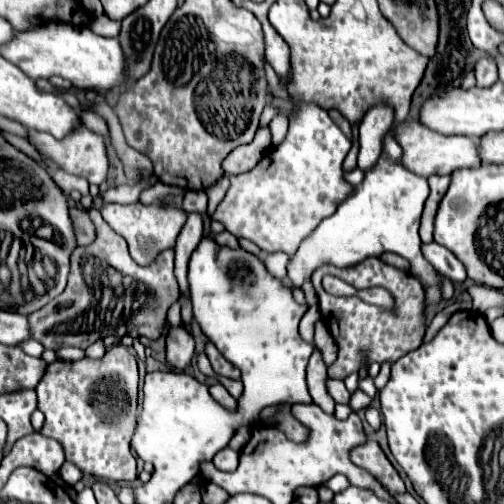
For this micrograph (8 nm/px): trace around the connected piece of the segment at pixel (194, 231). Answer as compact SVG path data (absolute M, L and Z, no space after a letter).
M188 214L188 222L184 224L176 244L174 244L174 254L176 254L176 280L180 286L180 296L190 298L188 290L188 262L190 254L196 250L196 246L202 240L202 216L200 214Z

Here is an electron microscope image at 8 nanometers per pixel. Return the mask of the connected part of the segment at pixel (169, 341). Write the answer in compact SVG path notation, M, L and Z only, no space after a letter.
M170 328L166 336L166 362L174 370L190 366L194 356L194 338L184 328Z

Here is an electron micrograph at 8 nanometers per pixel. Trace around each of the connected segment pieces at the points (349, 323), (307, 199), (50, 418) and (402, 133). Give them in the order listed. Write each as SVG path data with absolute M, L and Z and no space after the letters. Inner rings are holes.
M366 258L364 262L344 268L344 270L324 264L314 270L312 284L314 284L318 300L320 300L318 306L320 306L322 320L338 344L338 360L328 368L330 378L344 380L350 372L358 372L362 352L368 354L368 362L384 362L384 360L396 362L400 356L416 350L423 343L427 327L424 314L425 293L422 284L416 282L414 276L384 264L380 258ZM324 274L334 274L354 286L384 286L394 298L394 308L384 310L384 308L374 308L372 304L366 304L360 298L330 296L322 288Z
M298 102L294 108L294 114L290 118L290 126L286 132L286 138L272 148L250 172L230 176L230 188L224 196L224 200L218 204L212 220L218 220L226 226L228 232L234 236L248 238L260 246L264 254L272 252L286 252L288 256L296 254L300 248L300 242L316 230L316 226L334 214L336 206L352 192L352 186L344 182L342 178L342 162L350 150L348 136L332 122L328 112L314 102Z
M112 346L100 360L82 358L78 362L56 360L48 364L46 374L36 386L36 394L38 410L46 416L40 434L56 438L68 462L84 474L104 478L104 482L130 482L136 478L130 436L138 416L138 364L126 346Z
M406 120L400 130L396 130L396 138L400 146L404 148L402 154L402 164L420 174L420 176L432 176L432 174L452 174L458 168L476 168L482 164L480 160L480 148L476 146L478 138L468 138L468 136L444 136L438 134L424 124L416 120Z

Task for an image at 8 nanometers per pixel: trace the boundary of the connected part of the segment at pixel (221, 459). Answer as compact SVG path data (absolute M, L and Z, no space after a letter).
M222 448L216 456L214 456L214 464L218 466L218 470L224 470L224 472L232 472L232 470L236 470L236 466L238 466L238 452L236 450L232 450L232 448Z

